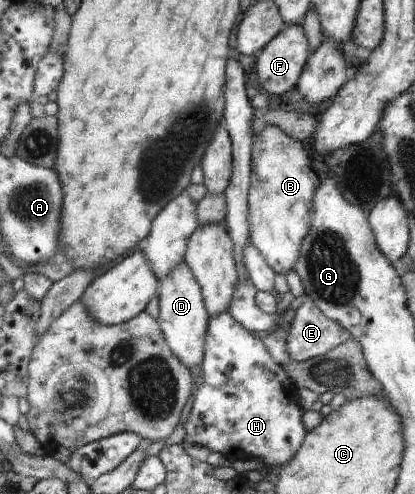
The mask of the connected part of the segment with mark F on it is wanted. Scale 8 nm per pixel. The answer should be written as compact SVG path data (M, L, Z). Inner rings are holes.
M286 25L265 49L256 53L257 75L261 87L271 95L283 95L286 91L297 87L298 79L310 56L310 45L301 25Z

